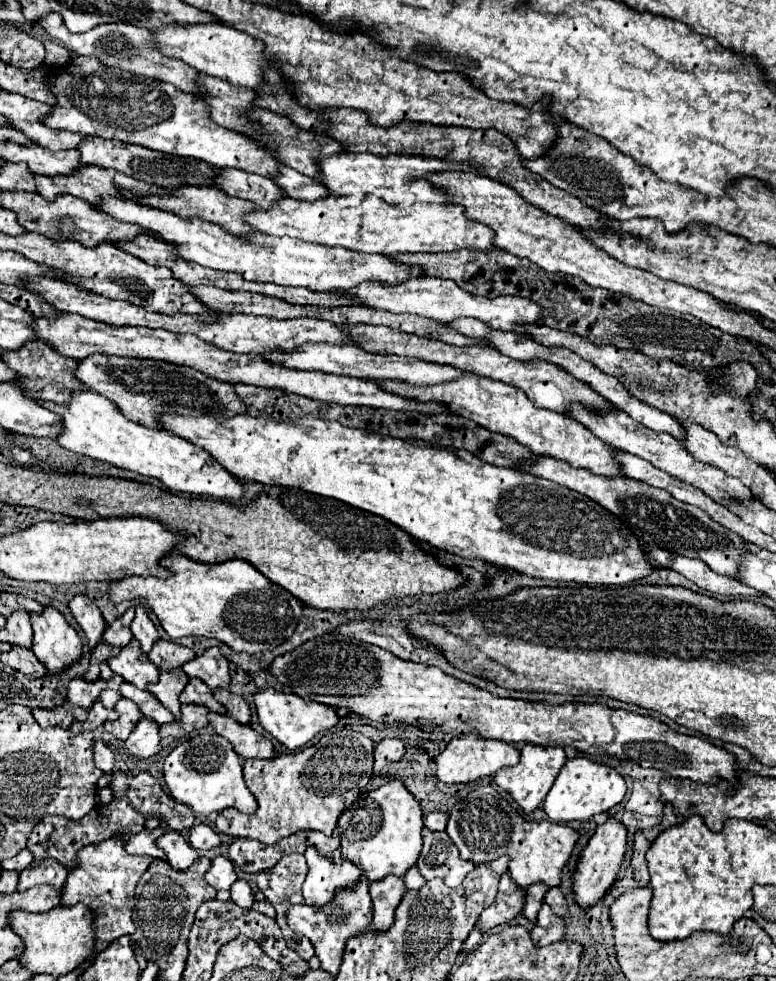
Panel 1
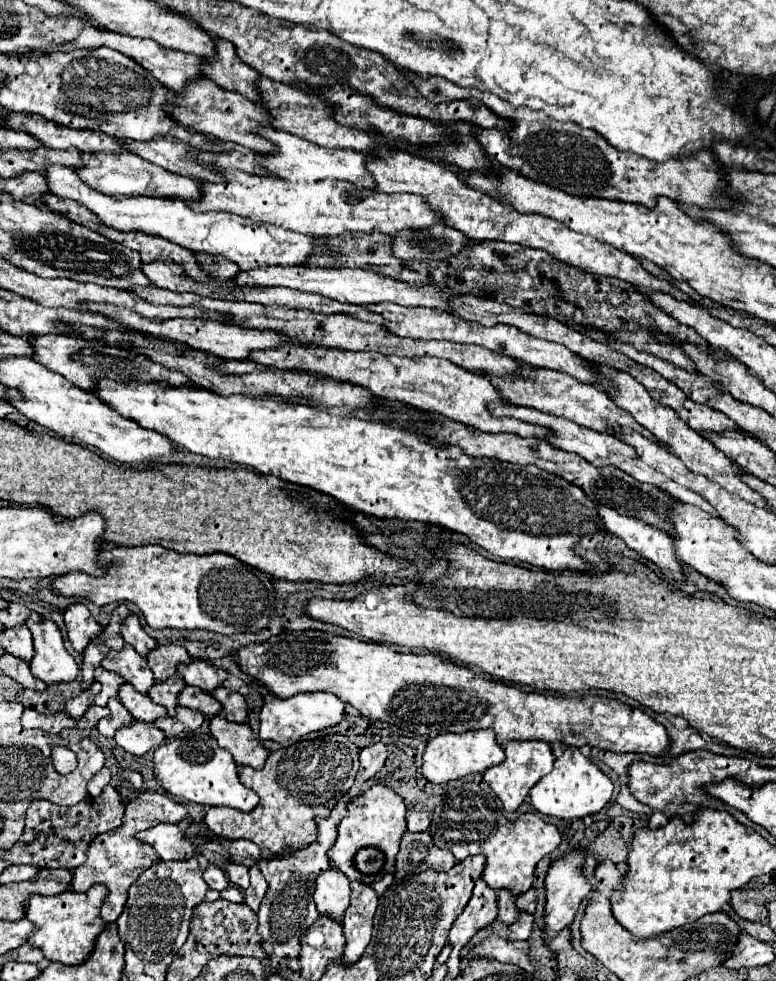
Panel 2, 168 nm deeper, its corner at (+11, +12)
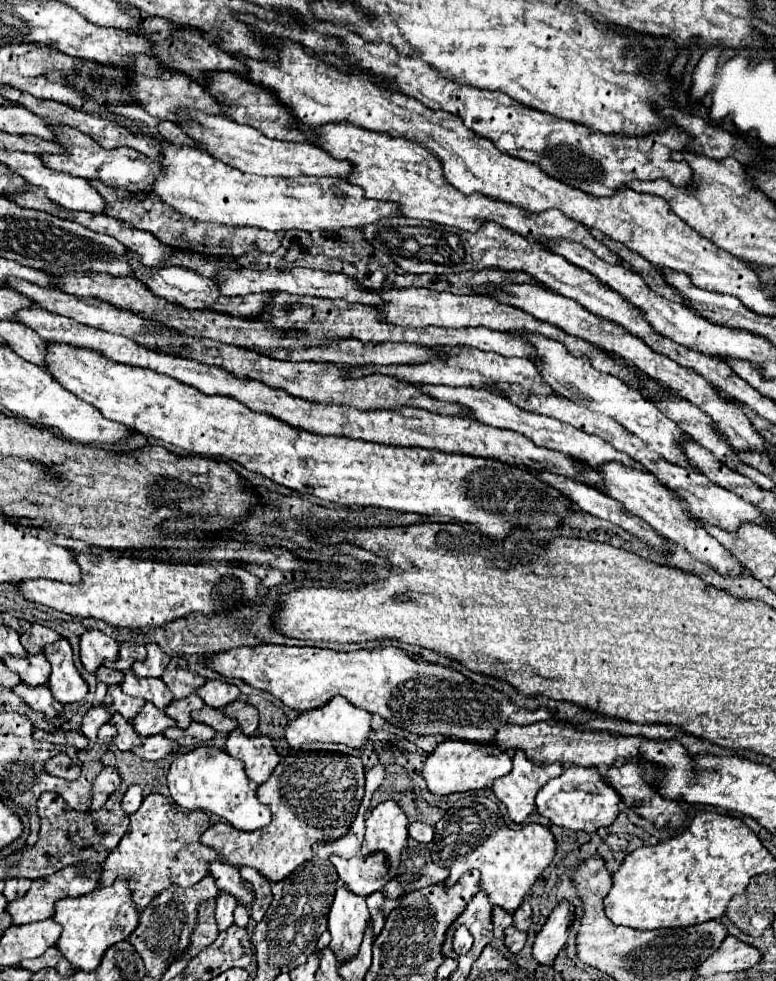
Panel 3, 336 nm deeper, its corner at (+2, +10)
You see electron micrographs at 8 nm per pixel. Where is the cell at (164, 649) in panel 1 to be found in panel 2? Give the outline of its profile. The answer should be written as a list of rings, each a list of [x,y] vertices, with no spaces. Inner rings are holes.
[[[159,645],[155,651],[147,655],[149,669],[153,671],[157,681],[167,681],[171,675],[177,673],[179,663],[189,663],[189,653],[179,645]]]

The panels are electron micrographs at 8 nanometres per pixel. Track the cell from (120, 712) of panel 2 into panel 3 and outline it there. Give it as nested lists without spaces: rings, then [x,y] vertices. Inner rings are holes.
[[[114,713],[114,715],[112,715],[112,723],[114,723],[116,729],[118,729],[118,735],[114,735],[112,743],[114,743],[120,751],[128,751],[128,749],[132,749],[134,745],[142,745],[144,737],[140,737],[140,735],[134,731],[132,723],[126,721],[120,713]]]

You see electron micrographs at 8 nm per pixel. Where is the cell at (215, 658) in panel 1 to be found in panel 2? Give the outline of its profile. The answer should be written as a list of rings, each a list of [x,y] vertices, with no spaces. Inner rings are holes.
[[[195,659],[189,665],[179,665],[177,671],[185,679],[187,685],[199,687],[205,693],[211,693],[217,687],[221,687],[223,681],[225,681],[225,677],[227,677],[227,673],[223,669],[211,665],[211,663],[203,661],[203,659]]]

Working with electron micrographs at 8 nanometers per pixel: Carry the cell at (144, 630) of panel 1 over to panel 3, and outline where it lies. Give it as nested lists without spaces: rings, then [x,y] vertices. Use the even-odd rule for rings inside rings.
[[[148,643],[146,651],[148,655],[144,661],[134,661],[134,673],[138,673],[138,677],[162,677],[162,671],[166,669],[166,661],[170,661],[170,657],[156,643]]]

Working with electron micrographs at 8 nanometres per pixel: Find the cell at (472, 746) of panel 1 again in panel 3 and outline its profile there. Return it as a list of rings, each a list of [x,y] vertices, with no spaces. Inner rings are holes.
[[[442,741],[428,755],[422,777],[428,783],[428,789],[436,795],[450,795],[456,791],[472,791],[490,787],[496,777],[508,775],[512,771],[510,753],[498,749],[492,743],[472,743],[472,741]]]

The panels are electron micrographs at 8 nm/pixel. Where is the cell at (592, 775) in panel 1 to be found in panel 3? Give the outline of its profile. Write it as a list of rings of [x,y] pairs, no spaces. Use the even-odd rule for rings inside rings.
[[[570,765],[568,769],[564,769],[560,777],[548,781],[536,795],[536,807],[540,815],[550,819],[554,825],[586,833],[612,825],[618,815],[618,803],[620,803],[618,793],[606,783],[598,769],[580,765]]]

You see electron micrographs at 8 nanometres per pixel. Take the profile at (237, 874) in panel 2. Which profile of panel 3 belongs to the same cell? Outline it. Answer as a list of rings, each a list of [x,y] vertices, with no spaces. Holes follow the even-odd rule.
[[[150,793],[144,797],[144,803],[164,803],[164,821],[160,825],[160,817],[154,825],[154,813],[148,813],[150,809],[140,807],[134,815],[130,815],[130,825],[122,841],[116,849],[112,849],[102,863],[102,875],[100,885],[110,885],[116,877],[126,877],[128,887],[132,891],[132,901],[138,909],[144,909],[150,903],[150,897],[154,893],[160,893],[162,889],[170,887],[170,883],[176,885],[194,885],[198,883],[206,873],[206,863],[214,861],[218,853],[212,847],[206,847],[200,843],[200,835],[210,827],[210,819],[202,811],[184,811],[178,809],[178,805],[170,803],[166,797],[158,793]]]

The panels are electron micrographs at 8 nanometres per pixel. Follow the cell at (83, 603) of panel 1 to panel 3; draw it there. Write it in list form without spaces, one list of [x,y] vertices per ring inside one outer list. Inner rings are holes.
[[[86,629],[80,635],[80,659],[88,673],[94,673],[106,659],[114,661],[118,655],[118,643],[98,629]]]

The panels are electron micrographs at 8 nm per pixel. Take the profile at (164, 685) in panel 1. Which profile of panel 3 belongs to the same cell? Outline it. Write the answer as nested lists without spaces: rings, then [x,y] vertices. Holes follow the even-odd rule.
[[[190,693],[190,695],[184,697],[184,699],[174,699],[164,711],[166,711],[168,717],[176,719],[176,723],[178,723],[180,729],[186,729],[186,727],[190,725],[190,721],[192,721],[190,713],[192,713],[194,709],[202,709],[202,707],[204,707],[204,701],[202,701],[196,693]]]

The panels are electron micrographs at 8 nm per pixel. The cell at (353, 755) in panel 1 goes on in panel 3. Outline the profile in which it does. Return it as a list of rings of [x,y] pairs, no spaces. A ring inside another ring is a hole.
[[[310,751],[310,753],[294,753],[282,757],[282,761],[276,765],[274,773],[266,783],[258,787],[258,797],[264,801],[272,811],[272,821],[264,829],[258,831],[238,831],[230,827],[228,823],[216,823],[208,827],[202,835],[202,843],[216,849],[220,855],[220,861],[242,867],[250,865],[258,869],[264,877],[270,881],[282,881],[288,877],[298,865],[312,859],[312,845],[318,841],[334,841],[346,833],[350,823],[354,821],[360,801],[364,795],[364,767],[360,757],[346,755],[346,753],[330,753],[330,751]]]

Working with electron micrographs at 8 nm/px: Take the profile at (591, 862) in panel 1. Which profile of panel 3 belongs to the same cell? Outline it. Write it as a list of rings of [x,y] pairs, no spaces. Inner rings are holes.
[[[566,899],[558,903],[558,907],[550,913],[546,925],[538,931],[532,955],[542,965],[552,965],[558,951],[568,941],[568,931],[574,921],[574,905]]]

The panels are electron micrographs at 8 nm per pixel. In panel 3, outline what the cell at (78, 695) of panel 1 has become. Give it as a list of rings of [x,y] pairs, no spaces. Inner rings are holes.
[[[104,705],[92,707],[92,709],[88,709],[88,711],[84,713],[80,731],[88,737],[88,741],[90,741],[90,743],[94,743],[94,741],[96,741],[96,733],[98,733],[100,725],[102,725],[102,723],[106,723],[106,721],[110,721],[110,715],[108,715],[106,707],[104,707]]]

